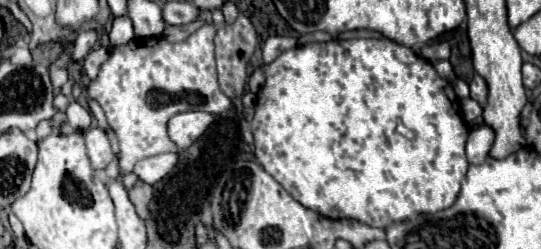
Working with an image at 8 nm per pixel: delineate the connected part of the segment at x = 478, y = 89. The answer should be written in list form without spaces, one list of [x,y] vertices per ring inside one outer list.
[[[476,74],[472,78],[472,82],[470,82],[470,98],[476,100],[480,106],[484,106],[486,104],[486,96],[488,96],[488,86],[486,86],[484,78]]]

